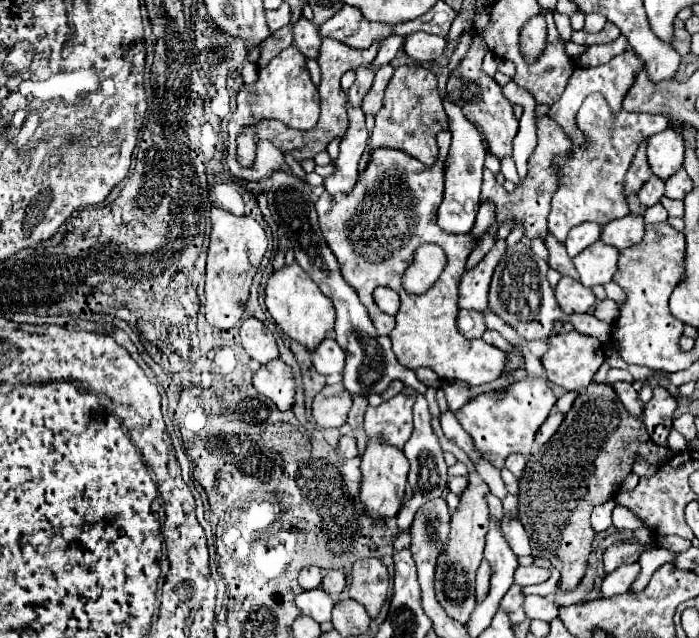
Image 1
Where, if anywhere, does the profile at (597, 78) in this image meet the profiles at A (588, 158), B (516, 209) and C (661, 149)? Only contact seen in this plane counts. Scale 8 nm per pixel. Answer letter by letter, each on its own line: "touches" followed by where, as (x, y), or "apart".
A: touches (580, 108)
B: touches (561, 129)
C: apart

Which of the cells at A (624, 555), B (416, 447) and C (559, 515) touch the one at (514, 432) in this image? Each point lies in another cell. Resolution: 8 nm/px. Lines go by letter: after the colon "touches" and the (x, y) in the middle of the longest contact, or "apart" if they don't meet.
A: apart
B: apart
C: touches (531, 453)

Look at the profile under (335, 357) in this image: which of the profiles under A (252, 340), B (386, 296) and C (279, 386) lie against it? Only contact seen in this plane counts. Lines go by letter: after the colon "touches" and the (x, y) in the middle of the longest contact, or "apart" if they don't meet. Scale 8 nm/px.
A: apart
B: apart
C: apart

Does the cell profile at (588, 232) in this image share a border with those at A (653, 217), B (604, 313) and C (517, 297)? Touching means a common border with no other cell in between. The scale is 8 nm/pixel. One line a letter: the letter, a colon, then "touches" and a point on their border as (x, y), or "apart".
A: apart
B: apart
C: apart

